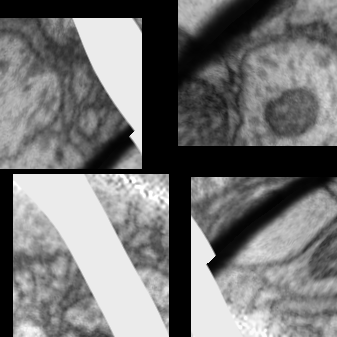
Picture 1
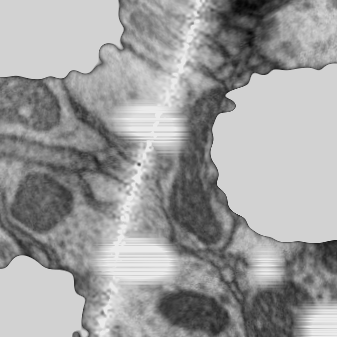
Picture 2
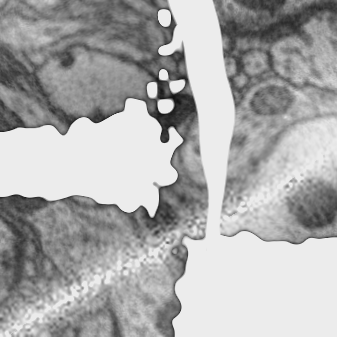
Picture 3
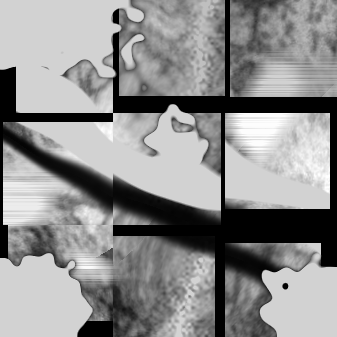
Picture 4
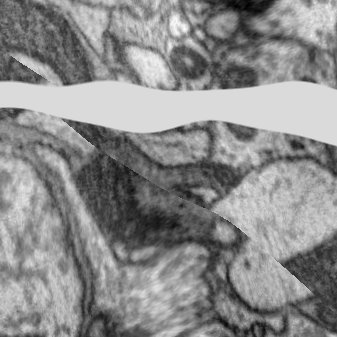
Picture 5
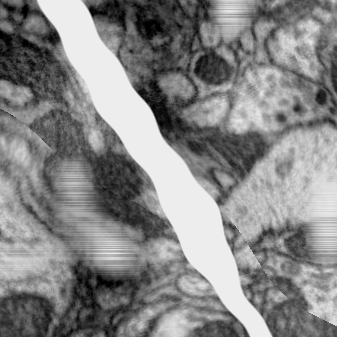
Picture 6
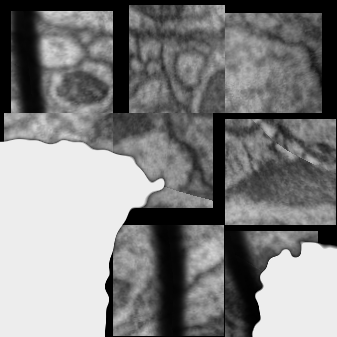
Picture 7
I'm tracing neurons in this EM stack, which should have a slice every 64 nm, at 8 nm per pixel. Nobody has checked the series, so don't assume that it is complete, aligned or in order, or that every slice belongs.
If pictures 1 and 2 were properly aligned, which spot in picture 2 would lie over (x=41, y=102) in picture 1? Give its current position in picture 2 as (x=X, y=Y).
(x=279, y=33)

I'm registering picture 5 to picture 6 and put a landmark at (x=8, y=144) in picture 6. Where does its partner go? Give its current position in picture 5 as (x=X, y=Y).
(x=42, y=148)

